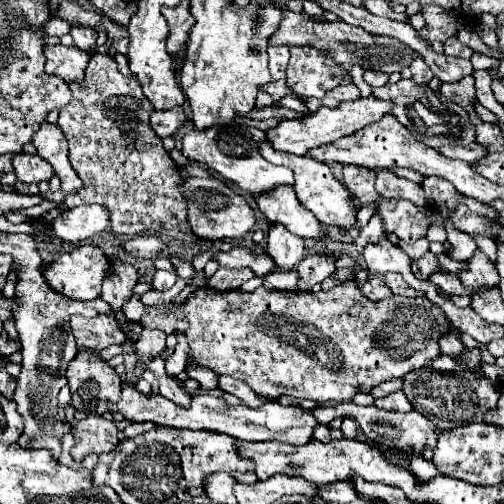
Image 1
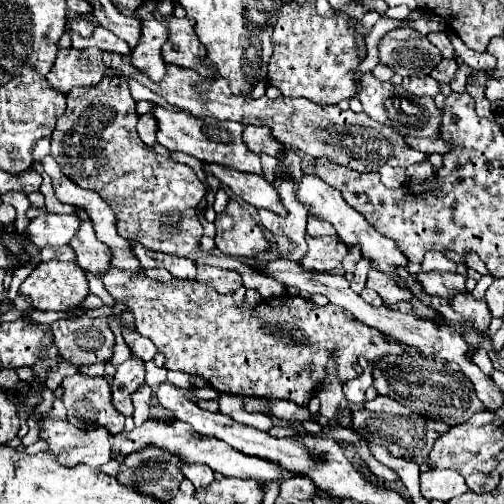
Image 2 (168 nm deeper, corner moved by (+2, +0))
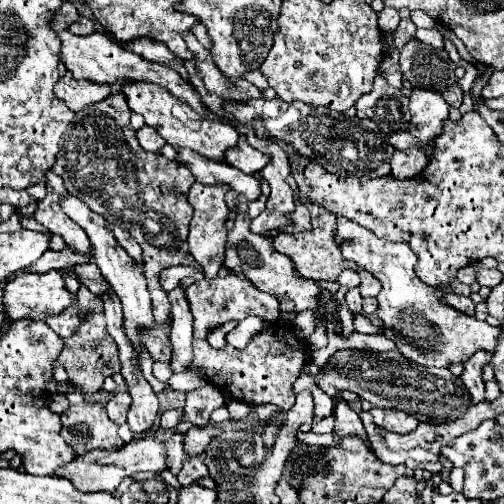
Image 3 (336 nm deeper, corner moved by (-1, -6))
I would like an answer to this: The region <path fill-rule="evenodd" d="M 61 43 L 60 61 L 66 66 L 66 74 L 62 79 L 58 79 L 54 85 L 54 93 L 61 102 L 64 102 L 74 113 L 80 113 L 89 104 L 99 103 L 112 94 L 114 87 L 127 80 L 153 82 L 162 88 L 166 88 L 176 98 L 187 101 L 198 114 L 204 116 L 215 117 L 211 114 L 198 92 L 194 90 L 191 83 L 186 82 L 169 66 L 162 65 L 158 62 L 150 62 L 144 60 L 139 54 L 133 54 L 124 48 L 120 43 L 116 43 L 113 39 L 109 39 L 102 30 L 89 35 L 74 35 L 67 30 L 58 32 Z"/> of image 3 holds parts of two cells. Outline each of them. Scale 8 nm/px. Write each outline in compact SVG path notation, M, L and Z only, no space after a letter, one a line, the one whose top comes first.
M67 29L58 32L57 36L59 36L61 43L60 61L66 66L66 71L71 72L73 79L86 79L97 82L97 84L109 84L114 87L127 80L153 82L162 88L166 88L176 98L187 101L187 104L198 114L215 117L215 114L211 114L205 108L205 104L200 99L198 92L194 90L194 86L183 80L175 70L158 62L144 60L139 54L133 54L133 52L122 48L120 43L109 39L108 35L105 35L102 30L97 30L89 35L74 35Z
M66 72L54 85L54 93L74 113L80 113L89 104L99 103L114 91L114 86L97 84L90 80L73 79L71 72Z

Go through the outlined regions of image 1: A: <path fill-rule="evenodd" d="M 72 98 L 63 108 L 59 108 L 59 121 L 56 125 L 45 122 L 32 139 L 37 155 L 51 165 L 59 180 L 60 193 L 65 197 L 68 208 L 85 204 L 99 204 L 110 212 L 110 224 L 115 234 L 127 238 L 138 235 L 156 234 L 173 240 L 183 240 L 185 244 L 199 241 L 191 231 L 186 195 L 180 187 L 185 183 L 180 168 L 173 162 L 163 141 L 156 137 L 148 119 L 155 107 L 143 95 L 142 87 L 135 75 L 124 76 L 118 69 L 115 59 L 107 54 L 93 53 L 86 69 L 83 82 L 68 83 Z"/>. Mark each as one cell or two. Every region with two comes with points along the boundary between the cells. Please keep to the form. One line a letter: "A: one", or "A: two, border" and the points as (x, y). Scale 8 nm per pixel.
A: two, border (56, 124), (67, 142), (68, 162), (82, 182), (82, 186), (79, 189), (64, 195)

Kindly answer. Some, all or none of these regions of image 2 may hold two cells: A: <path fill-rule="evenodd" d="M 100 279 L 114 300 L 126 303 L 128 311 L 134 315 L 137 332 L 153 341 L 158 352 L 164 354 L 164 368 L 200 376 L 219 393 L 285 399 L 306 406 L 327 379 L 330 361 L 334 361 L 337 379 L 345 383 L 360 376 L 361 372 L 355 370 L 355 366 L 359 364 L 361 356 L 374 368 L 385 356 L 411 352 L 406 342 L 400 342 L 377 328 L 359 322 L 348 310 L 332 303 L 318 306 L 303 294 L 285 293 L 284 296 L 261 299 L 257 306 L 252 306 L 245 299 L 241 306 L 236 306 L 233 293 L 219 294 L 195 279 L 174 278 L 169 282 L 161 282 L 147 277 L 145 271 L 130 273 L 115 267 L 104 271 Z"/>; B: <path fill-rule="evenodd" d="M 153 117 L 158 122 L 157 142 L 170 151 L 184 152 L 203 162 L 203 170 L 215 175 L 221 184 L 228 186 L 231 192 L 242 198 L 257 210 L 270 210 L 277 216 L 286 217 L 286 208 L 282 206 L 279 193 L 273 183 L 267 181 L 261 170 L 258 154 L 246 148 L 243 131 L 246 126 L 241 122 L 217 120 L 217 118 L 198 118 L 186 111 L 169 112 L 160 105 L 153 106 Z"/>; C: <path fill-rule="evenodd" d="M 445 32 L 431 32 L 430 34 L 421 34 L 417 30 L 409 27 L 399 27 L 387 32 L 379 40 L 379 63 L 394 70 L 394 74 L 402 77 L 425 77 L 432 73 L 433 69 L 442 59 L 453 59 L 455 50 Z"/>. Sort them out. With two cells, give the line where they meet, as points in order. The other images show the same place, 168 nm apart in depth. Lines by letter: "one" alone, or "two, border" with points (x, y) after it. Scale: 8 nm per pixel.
A: one
B: two, border (203, 163), (224, 165), (241, 172), (260, 175)
C: two, border (426, 34), (426, 37), (439, 50), (443, 58)

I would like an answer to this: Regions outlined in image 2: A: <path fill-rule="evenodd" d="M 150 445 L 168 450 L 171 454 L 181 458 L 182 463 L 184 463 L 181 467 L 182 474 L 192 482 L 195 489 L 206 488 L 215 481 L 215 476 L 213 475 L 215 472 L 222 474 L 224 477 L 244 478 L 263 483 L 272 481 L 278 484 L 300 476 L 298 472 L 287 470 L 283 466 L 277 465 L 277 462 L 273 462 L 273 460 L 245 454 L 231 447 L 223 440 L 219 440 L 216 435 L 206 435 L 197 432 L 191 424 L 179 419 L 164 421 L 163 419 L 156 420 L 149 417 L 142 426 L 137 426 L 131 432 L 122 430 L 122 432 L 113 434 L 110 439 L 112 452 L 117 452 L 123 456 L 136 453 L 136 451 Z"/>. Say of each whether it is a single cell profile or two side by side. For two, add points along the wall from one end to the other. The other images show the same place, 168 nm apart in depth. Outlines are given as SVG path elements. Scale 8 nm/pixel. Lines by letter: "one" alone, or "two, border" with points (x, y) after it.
A: two, border (184, 463), (203, 463), (214, 472)

